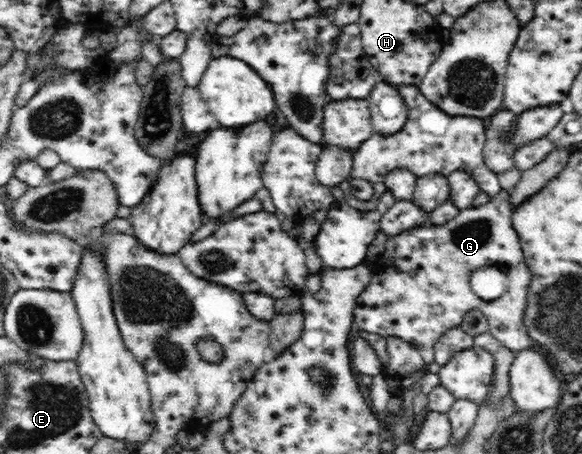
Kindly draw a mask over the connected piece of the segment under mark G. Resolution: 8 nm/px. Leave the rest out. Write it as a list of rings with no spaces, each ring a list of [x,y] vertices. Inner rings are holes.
[[[500,192],[498,196],[487,203],[468,207],[458,213],[453,219],[444,224],[428,224],[416,226],[398,233],[398,236],[388,238],[384,252],[372,264],[373,276],[370,285],[361,296],[358,296],[354,308],[353,322],[360,331],[378,334],[381,337],[396,336],[398,339],[411,344],[422,355],[426,364],[435,362],[434,346],[436,342],[450,330],[459,328],[471,310],[478,310],[486,317],[489,334],[502,347],[509,348],[515,353],[524,349],[532,349],[534,339],[527,332],[523,323],[523,313],[528,306],[528,289],[532,282],[530,268],[528,268],[518,233],[512,222],[513,207],[509,203],[509,192]],[[494,266],[502,270],[507,277],[505,294],[495,300],[479,298],[470,285],[471,275],[476,270]]]

